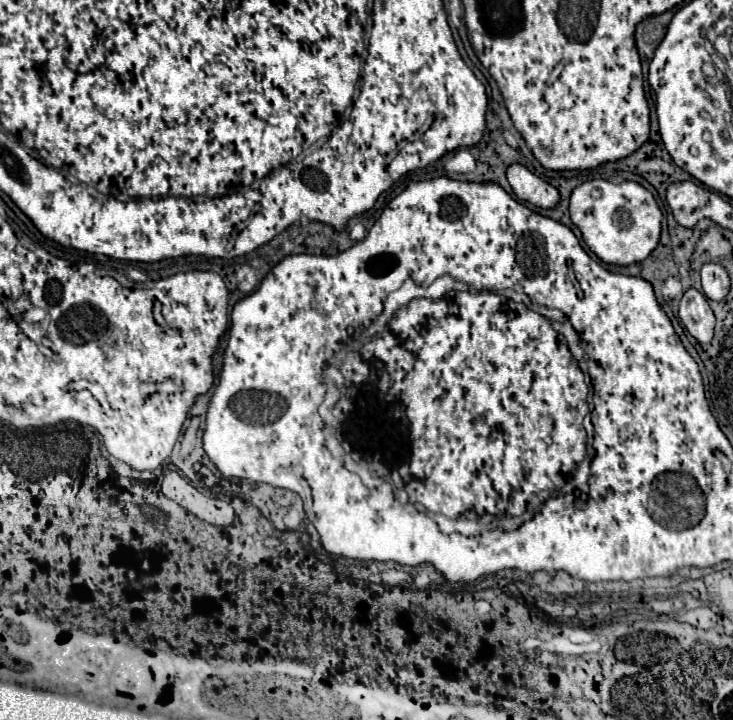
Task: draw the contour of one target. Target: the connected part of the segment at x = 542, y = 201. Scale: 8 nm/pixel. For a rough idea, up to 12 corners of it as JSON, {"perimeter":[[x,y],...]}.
{"perimeter":[[520,163],[506,177],[516,197],[544,209],[556,207],[558,191]]}

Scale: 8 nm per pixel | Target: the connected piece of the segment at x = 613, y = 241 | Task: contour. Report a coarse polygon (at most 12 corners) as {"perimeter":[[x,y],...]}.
{"perimeter":[[584,181],[570,219],[604,263],[646,259],[660,239],[654,195]]}

